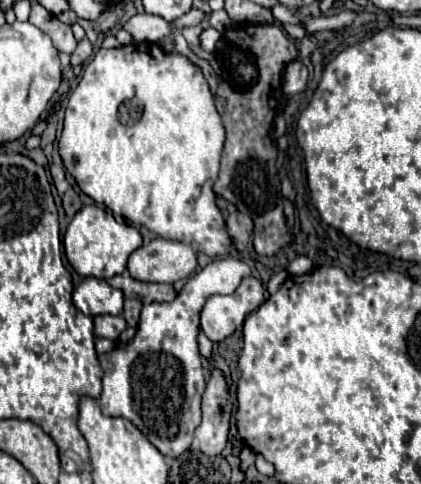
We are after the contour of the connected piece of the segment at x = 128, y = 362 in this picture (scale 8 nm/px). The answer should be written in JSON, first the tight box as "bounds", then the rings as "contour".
{"bounds":[100,257,250,455],"contour":[[[224,257],[194,273],[174,301],[144,305],[134,339],[118,345],[112,353],[100,355],[104,369],[100,407],[104,415],[130,419],[162,455],[182,455],[192,445],[196,429],[190,403],[206,385],[198,351],[200,311],[210,295],[234,293],[248,275],[250,267],[242,259]]]}

